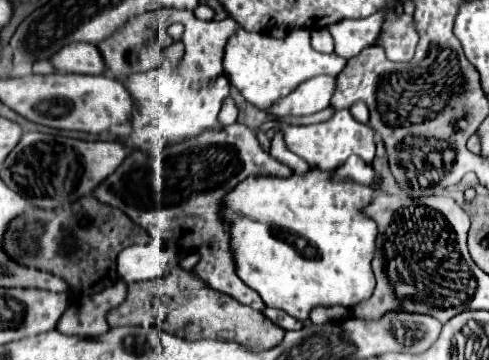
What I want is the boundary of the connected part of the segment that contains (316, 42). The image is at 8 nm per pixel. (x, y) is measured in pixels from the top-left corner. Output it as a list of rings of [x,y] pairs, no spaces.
[[[327,29],[311,31],[311,45],[321,53],[333,53],[333,37],[327,33]]]

